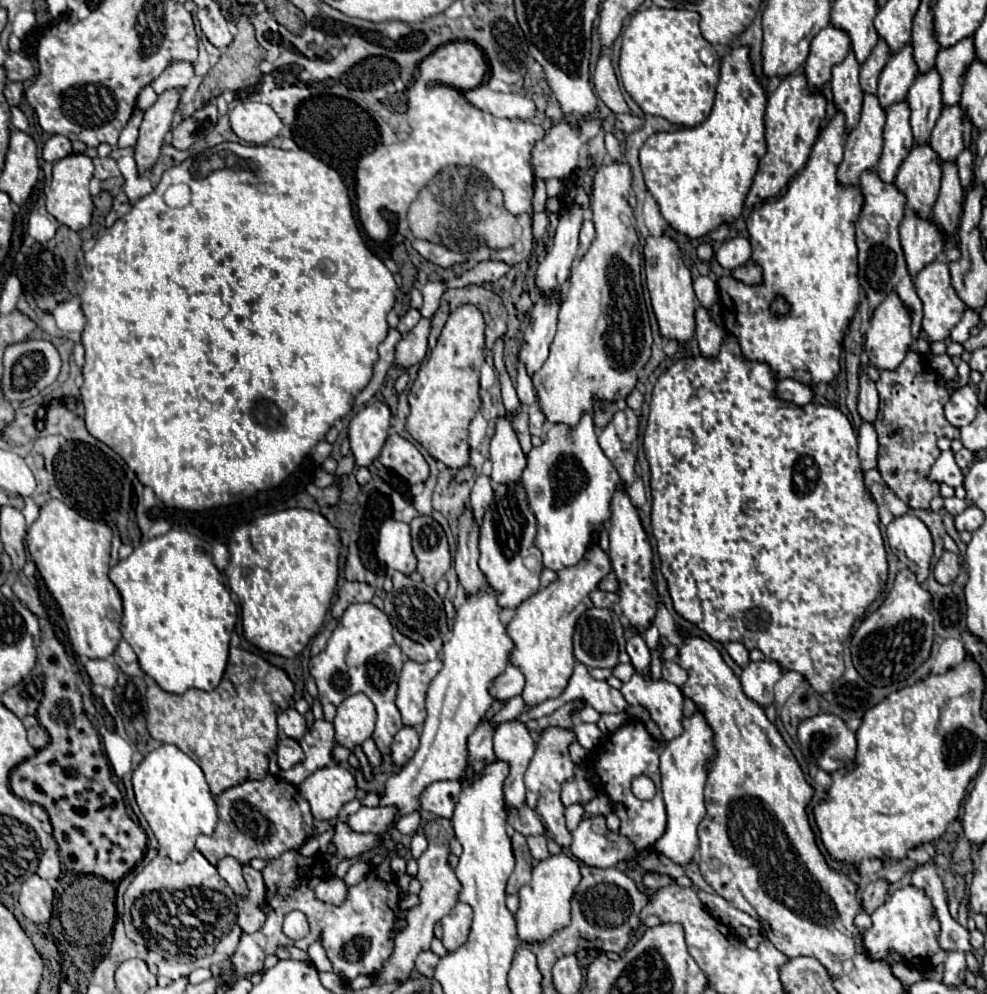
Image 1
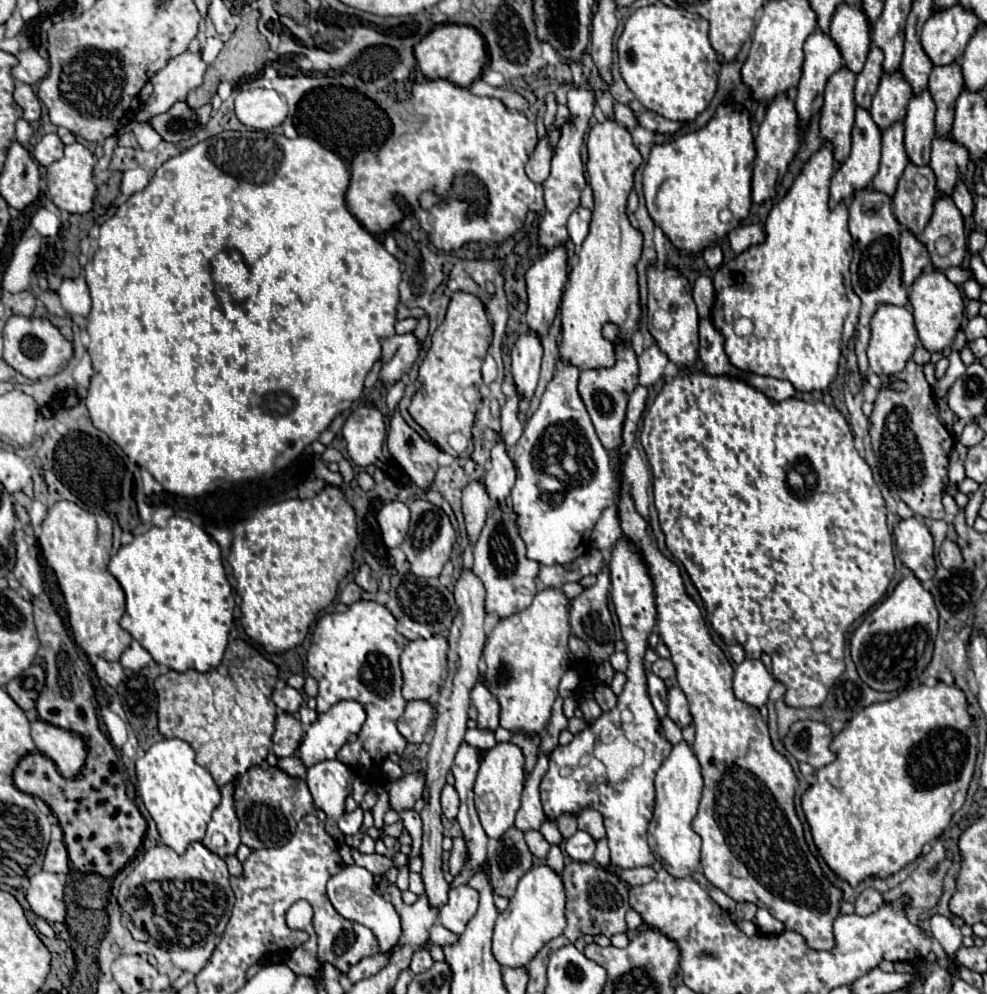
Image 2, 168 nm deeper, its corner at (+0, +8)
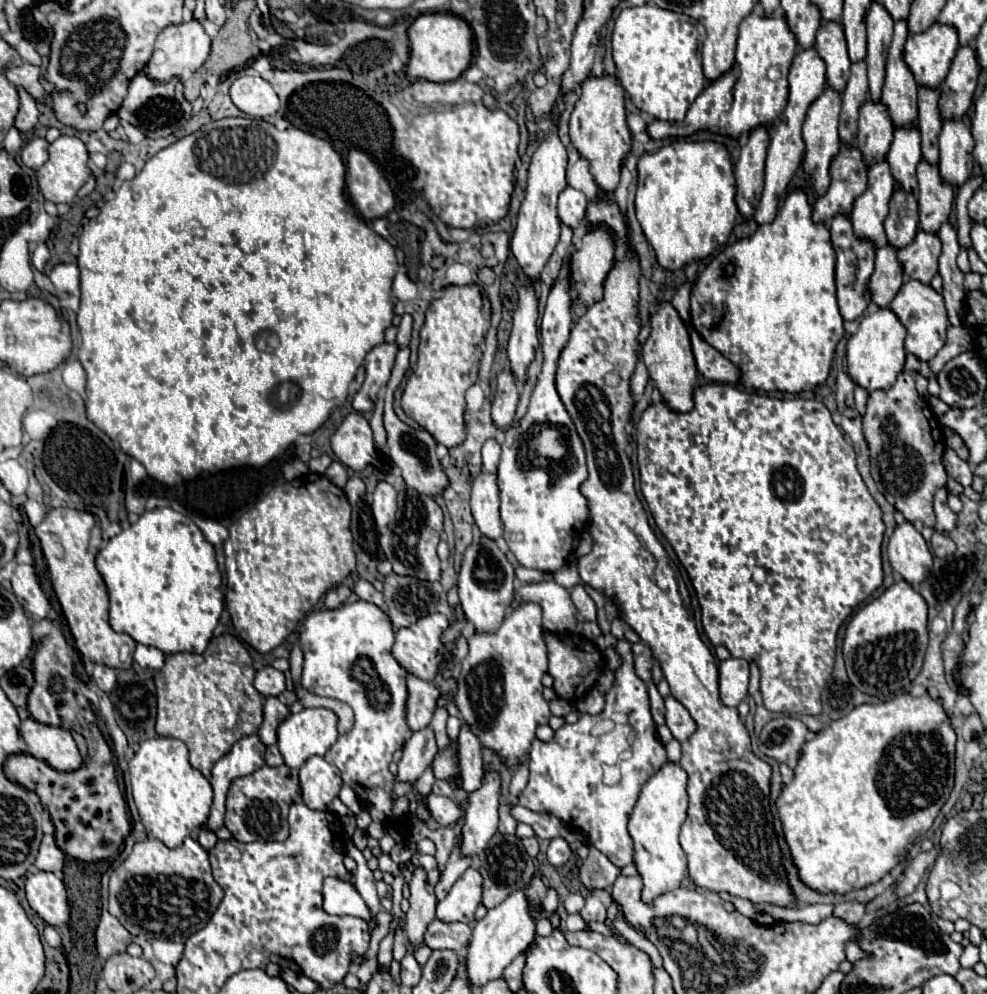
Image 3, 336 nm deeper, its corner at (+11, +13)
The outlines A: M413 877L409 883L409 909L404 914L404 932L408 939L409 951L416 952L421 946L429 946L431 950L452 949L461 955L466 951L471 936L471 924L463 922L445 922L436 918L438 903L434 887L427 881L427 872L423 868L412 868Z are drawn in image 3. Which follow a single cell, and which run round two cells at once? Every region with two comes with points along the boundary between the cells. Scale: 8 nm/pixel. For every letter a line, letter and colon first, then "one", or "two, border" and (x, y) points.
A: two, border (436, 918), (425, 929), (423, 935), (425, 945)

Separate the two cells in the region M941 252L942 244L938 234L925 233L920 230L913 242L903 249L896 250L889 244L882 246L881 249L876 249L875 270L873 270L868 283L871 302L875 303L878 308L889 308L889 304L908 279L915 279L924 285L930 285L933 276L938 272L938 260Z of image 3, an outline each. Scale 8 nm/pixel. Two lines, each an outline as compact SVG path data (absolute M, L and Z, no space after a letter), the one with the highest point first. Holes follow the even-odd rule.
M918 230L910 245L897 250L897 259L906 280L915 279L924 285L930 285L938 272L941 252L942 244L938 234Z
M889 244L876 249L875 270L868 283L871 302L878 308L889 308L904 282L906 278L897 259L897 250Z

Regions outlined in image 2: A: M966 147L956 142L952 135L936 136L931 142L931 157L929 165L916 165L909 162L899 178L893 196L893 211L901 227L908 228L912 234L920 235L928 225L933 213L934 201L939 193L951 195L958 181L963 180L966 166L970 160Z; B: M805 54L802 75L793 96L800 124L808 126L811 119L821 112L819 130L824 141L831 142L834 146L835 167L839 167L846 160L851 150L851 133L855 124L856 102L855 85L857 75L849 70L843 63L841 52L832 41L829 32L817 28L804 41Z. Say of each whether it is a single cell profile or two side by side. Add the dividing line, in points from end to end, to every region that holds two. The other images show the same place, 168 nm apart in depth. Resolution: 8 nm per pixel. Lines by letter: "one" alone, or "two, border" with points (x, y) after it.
A: two, border (929, 164), (935, 176), (935, 188), (938, 193)
B: two, border (843, 63), (826, 81), (820, 111)

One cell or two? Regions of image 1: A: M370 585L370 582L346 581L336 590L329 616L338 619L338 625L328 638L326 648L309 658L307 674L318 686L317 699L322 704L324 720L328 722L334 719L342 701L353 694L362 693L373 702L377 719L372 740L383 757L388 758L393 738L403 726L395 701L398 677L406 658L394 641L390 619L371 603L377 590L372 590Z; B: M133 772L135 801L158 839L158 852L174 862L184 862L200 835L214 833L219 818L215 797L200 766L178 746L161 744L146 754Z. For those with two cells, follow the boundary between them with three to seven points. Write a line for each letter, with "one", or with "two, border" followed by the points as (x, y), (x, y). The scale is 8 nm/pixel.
A: two, border (370, 603), (351, 603), (338, 619)
B: one

